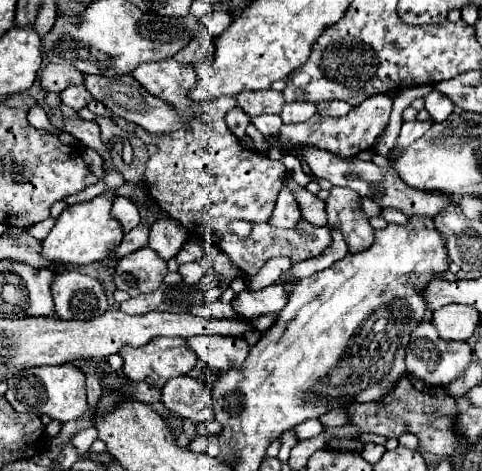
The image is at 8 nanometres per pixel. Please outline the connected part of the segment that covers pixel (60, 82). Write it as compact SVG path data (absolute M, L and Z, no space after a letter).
M50 63L40 73L40 81L42 81L42 87L46 91L60 93L62 89L66 89L70 85L84 83L84 73L78 71L76 67L70 67L70 63L62 63L62 65L52 65Z

